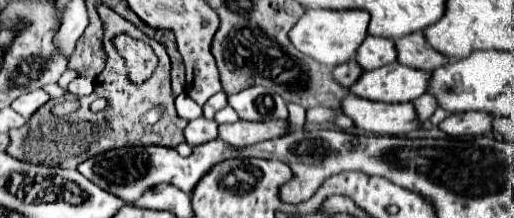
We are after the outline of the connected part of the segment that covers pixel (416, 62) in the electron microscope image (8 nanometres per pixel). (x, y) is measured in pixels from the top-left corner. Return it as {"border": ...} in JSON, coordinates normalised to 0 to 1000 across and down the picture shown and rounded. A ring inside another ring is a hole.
{"border":[[[805,147],[786,174],[774,174],[770,211],[774,211],[774,284],[809,321],[840,330],[848,303],[860,303],[872,284],[864,248],[840,229],[829,202],[821,147]]]}

